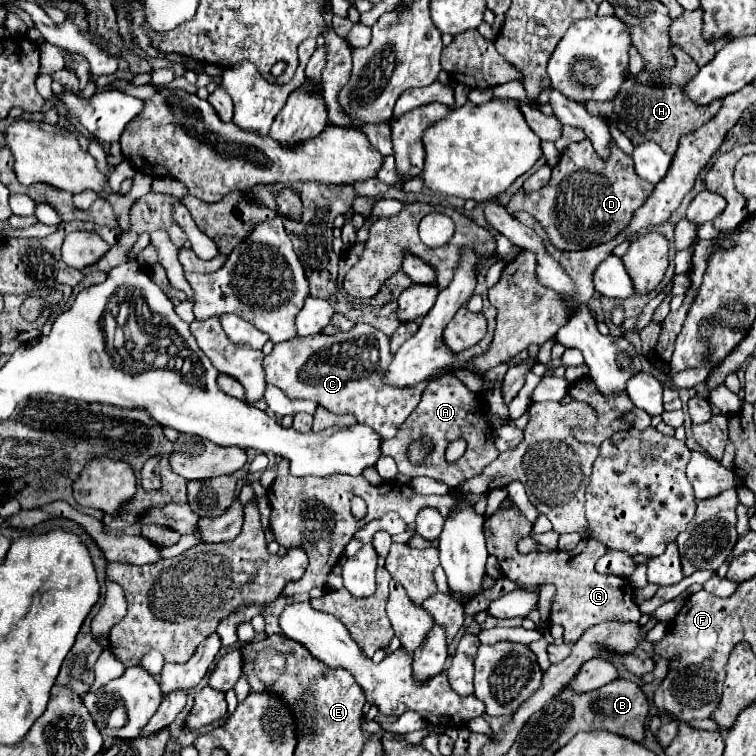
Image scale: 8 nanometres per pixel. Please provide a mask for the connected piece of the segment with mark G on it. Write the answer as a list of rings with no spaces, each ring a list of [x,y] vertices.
[[[508,508],[496,512],[492,518],[484,522],[484,534],[486,534],[486,546],[488,552],[494,554],[500,560],[502,572],[508,580],[514,580],[518,584],[524,584],[526,590],[536,590],[538,584],[554,584],[558,588],[558,594],[552,602],[550,610],[550,622],[556,622],[564,628],[564,642],[574,644],[582,632],[590,626],[616,620],[616,622],[638,622],[640,610],[632,602],[632,588],[626,578],[618,576],[604,576],[594,570],[596,560],[606,552],[606,548],[596,540],[580,540],[580,544],[574,548],[574,552],[530,552],[520,554],[516,550],[516,542],[522,536],[530,534],[530,522],[518,508]]]

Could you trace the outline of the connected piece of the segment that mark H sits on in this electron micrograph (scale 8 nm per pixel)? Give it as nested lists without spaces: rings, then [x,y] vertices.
[[[672,50],[672,52],[676,56],[676,68],[662,72],[662,74],[650,74],[644,70],[640,76],[628,78],[624,82],[616,100],[604,102],[604,104],[590,102],[590,104],[586,104],[586,110],[592,116],[610,118],[614,122],[614,126],[632,140],[634,146],[636,146],[636,142],[652,140],[652,142],[660,144],[660,148],[664,148],[664,152],[674,154],[678,150],[678,140],[690,132],[696,132],[702,124],[706,124],[710,118],[714,118],[716,112],[720,110],[722,102],[712,102],[710,106],[692,104],[682,94],[682,88],[690,78],[696,76],[698,66],[692,66],[692,58],[684,50]]]

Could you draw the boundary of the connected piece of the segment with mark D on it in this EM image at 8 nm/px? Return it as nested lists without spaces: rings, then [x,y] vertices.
[[[588,138],[570,144],[562,156],[546,188],[530,194],[518,192],[506,206],[510,214],[518,210],[532,214],[544,226],[550,242],[560,250],[584,250],[612,240],[630,224],[634,212],[654,190],[654,184],[636,176],[632,158],[616,144],[612,144],[612,156],[608,160],[596,156]]]

